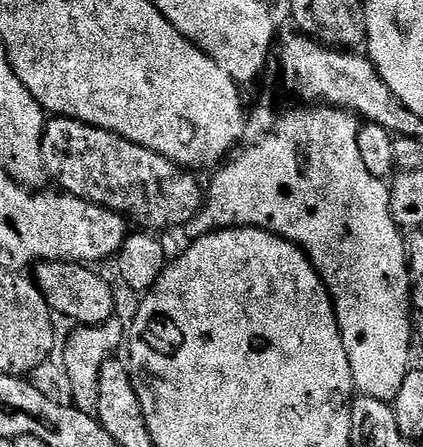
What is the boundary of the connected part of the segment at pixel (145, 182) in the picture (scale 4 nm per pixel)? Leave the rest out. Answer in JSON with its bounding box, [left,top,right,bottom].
[42,117,205,232]

